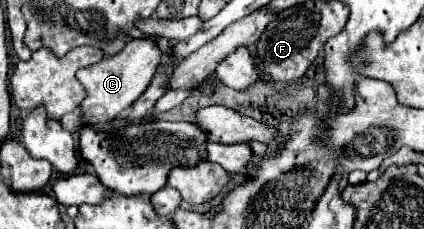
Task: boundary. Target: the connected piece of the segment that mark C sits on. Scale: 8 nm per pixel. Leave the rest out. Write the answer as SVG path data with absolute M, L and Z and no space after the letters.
M135 38L125 44L125 48L113 56L105 56L103 62L81 68L77 80L87 88L87 98L81 102L81 116L87 124L101 126L109 120L115 120L123 110L127 110L149 86L155 76L163 52L157 46L155 38Z

